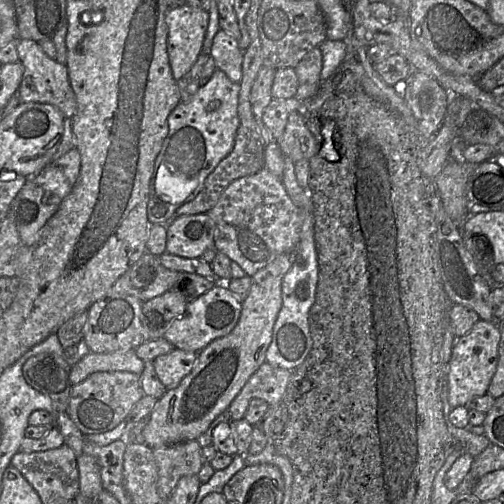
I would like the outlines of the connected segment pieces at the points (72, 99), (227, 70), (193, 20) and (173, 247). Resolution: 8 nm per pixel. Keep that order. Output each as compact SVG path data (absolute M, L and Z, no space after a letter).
M17 38L19 62L24 68L23 77L17 91L21 102L51 104L57 107L65 118L72 119L76 113L77 101L69 82L68 70L64 64L49 58L40 45L28 39Z
M220 29L215 34L210 57L214 58L216 68L222 70L232 82L241 81L243 51L230 33Z
M184 5L169 9L167 51L176 80L190 71L202 53L208 23L209 13L205 7Z
M208 213L183 215L167 224L166 252L185 258L200 258L203 252L214 245L216 224Z

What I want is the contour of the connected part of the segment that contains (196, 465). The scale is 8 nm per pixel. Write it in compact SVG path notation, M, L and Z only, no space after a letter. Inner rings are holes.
M197 440L152 448L157 465L157 490L167 500L179 479L187 475L196 475L203 465L202 447Z

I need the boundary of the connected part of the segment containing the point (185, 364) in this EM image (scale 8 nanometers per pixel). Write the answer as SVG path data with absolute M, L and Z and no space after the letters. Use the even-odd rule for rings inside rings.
M175 348L153 360L154 370L167 389L176 388L190 373L197 356L198 352Z

